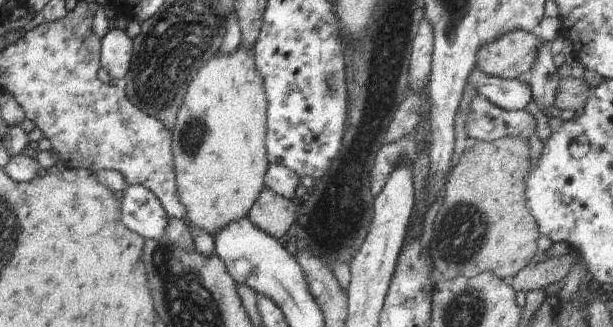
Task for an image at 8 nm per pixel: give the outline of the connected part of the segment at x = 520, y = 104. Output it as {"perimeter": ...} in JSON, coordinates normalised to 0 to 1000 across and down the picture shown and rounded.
{"perimeter":[[[775,208],[762,254],[780,291],[793,297],[803,318],[829,339],[856,333],[868,306],[865,263],[850,242],[821,242],[790,226]]]}

